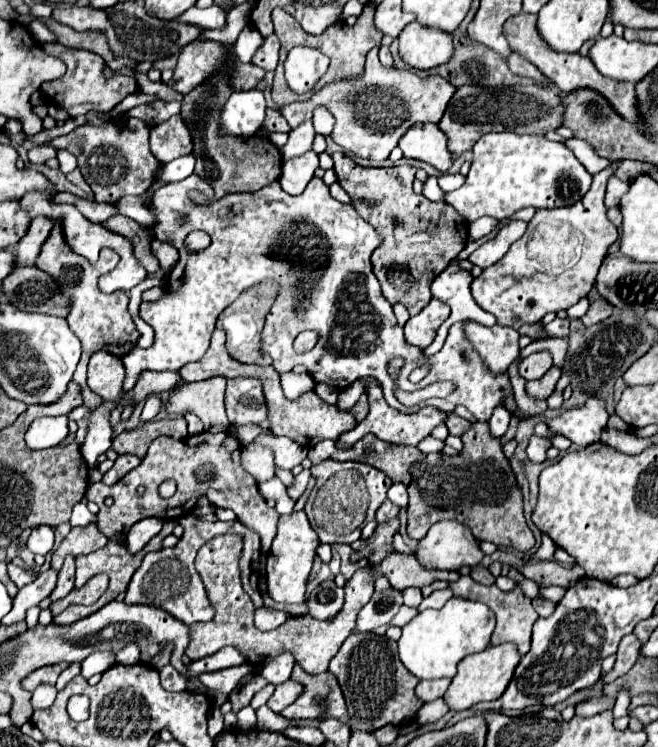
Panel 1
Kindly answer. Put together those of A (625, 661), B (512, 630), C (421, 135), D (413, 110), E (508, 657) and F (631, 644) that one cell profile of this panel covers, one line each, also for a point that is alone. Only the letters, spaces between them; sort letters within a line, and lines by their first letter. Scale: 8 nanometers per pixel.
A F
B
C
D
E

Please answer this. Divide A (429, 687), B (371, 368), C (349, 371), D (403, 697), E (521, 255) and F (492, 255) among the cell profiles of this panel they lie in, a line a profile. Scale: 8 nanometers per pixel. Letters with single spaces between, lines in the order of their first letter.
A
B C
D
E
F

